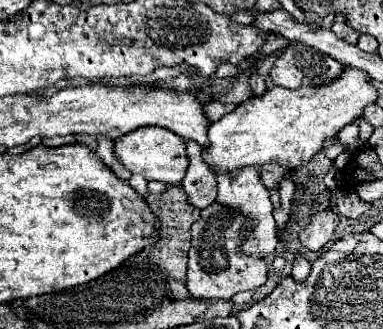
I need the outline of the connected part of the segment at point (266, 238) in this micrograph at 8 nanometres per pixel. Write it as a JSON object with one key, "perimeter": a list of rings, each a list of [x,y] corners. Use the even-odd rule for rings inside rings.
{"perimeter":[[[248,168],[242,170],[240,174],[218,174],[218,202],[222,206],[228,206],[236,212],[240,212],[244,216],[244,228],[248,230],[248,234],[244,234],[244,240],[240,242],[240,250],[248,256],[254,258],[266,258],[270,252],[274,252],[274,248],[278,246],[278,238],[276,238],[276,220],[272,216],[272,202],[268,198],[268,190],[260,180],[258,168]]]}

